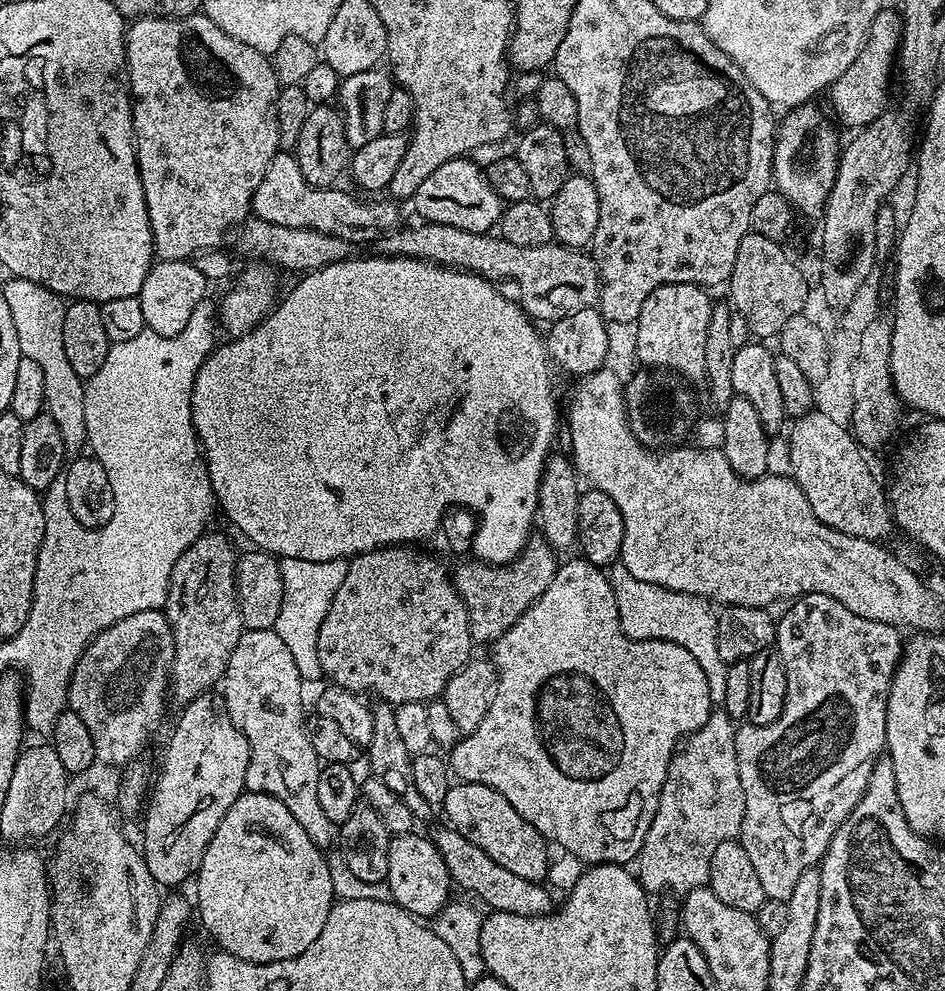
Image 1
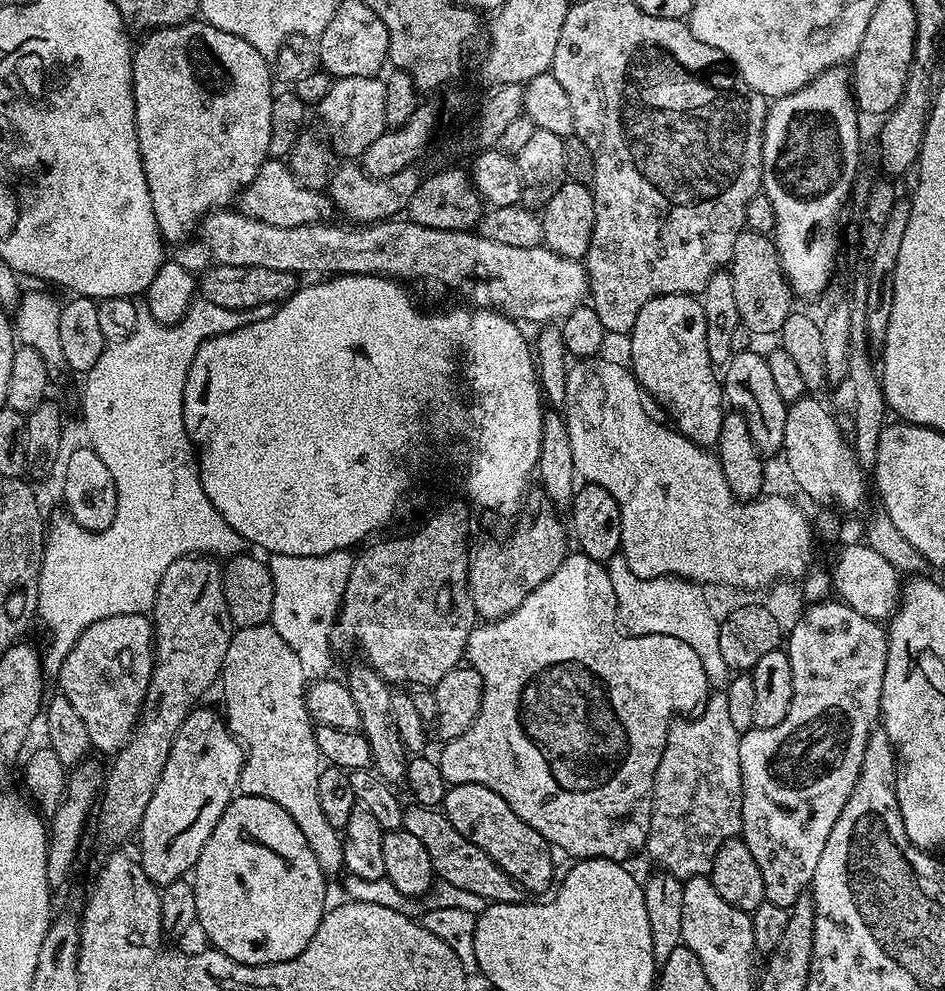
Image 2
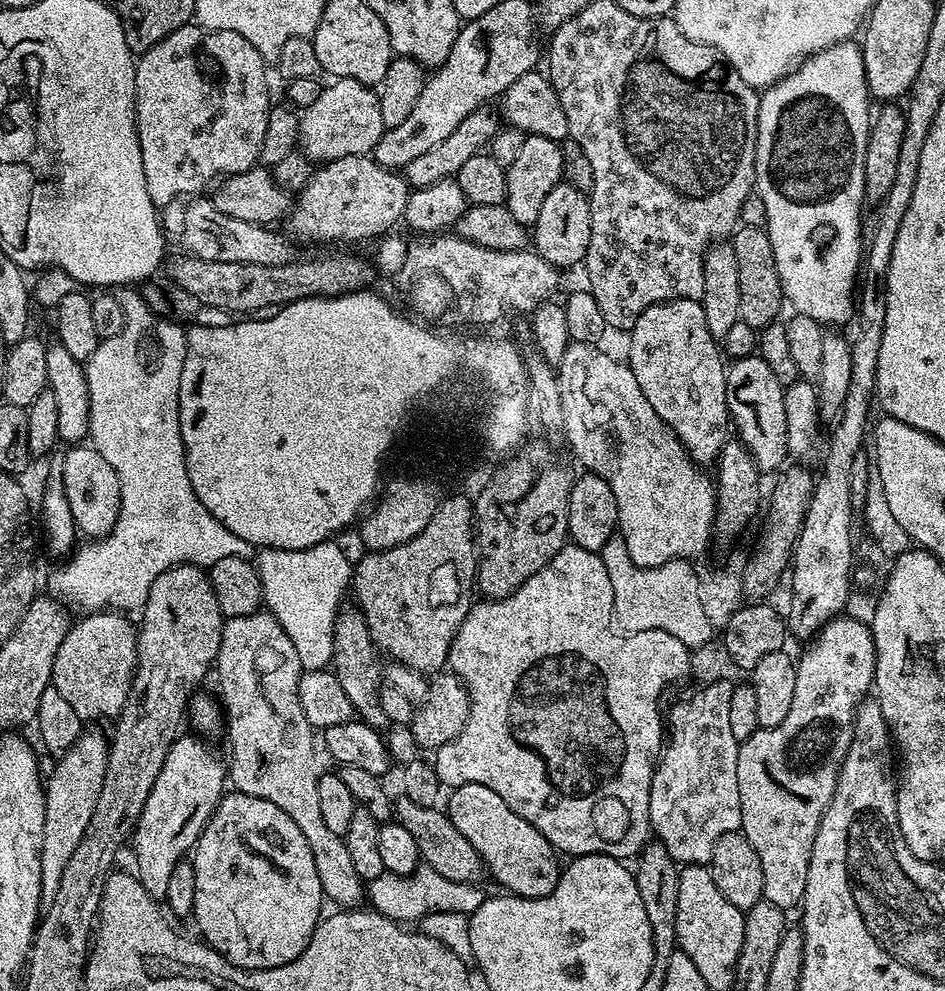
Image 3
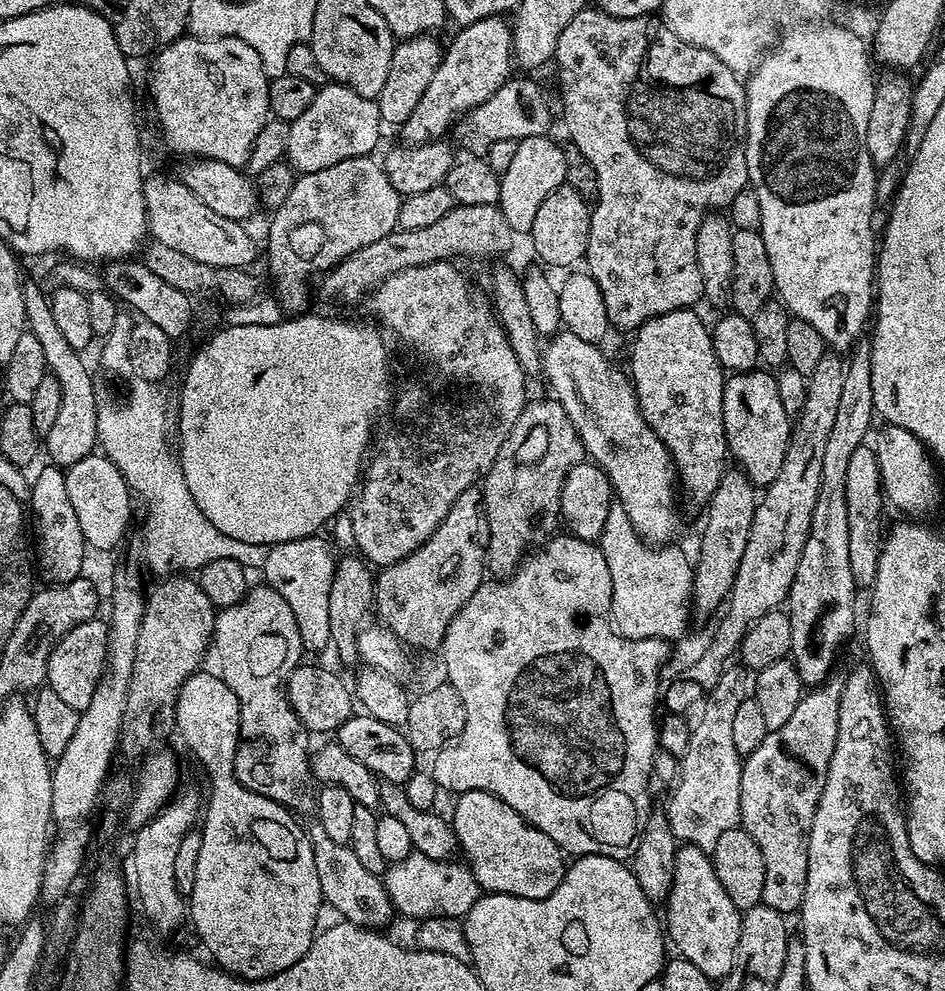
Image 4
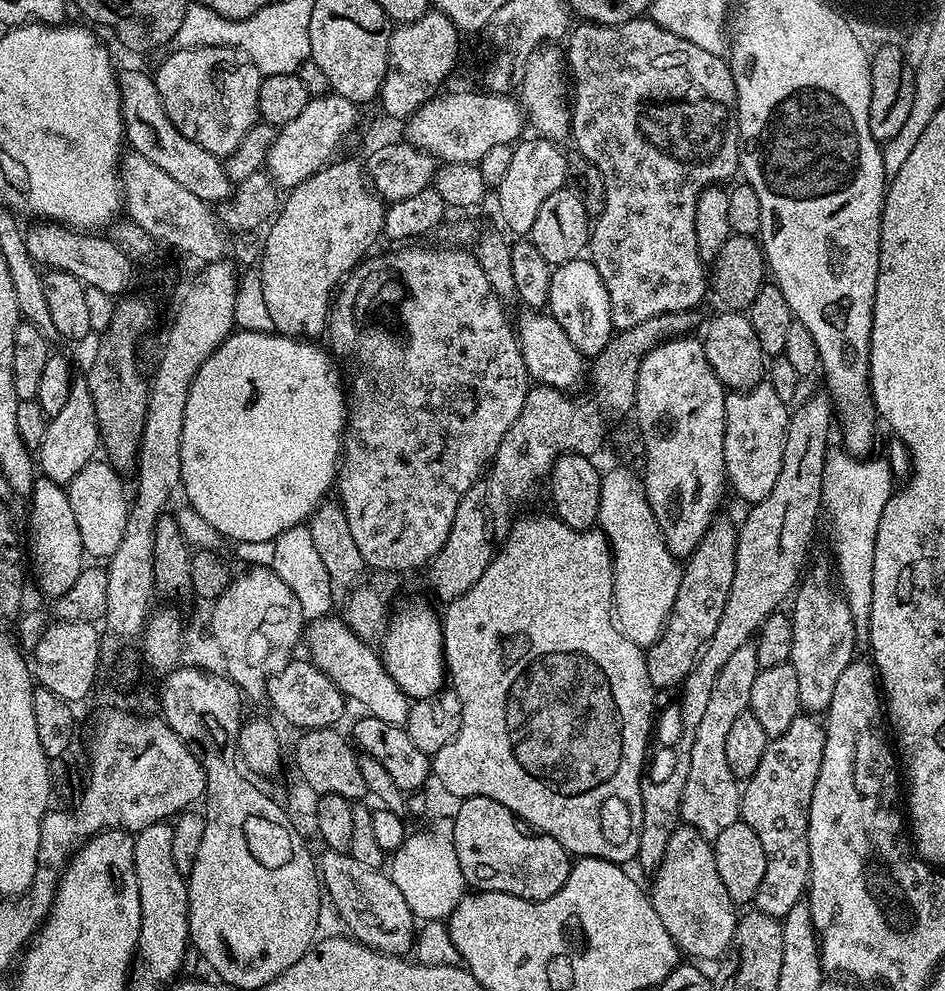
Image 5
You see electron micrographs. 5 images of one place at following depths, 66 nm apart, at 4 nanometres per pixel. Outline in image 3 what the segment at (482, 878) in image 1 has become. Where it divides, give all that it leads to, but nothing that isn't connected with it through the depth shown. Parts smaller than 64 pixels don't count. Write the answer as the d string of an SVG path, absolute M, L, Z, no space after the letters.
M399 795L393 803L393 815L395 823L405 827L413 835L421 861L427 867L459 884L474 884L485 879L486 869L478 850L470 846L470 842L459 833L457 826L441 807L418 806L416 802L410 802L405 796Z

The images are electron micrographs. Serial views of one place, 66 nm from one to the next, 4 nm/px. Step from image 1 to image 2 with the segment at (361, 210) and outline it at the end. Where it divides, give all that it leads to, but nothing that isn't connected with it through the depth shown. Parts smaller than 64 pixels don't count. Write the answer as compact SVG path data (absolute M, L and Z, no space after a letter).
M280 158L265 160L258 174L254 174L254 182L246 185L244 191L240 193L238 208L244 215L258 222L287 228L327 221L331 217L328 215L333 215L334 212L331 199L324 192L315 192L297 182L287 163Z

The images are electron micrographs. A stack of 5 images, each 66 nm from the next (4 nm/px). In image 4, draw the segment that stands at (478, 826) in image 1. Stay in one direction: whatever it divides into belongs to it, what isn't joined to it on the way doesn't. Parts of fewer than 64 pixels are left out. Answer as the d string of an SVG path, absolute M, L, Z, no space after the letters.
M474 790L459 793L455 800L450 815L452 832L459 851L464 851L466 866L485 893L501 892L541 900L558 890L566 871L566 856L554 838L526 823L506 802L494 798L494 794Z

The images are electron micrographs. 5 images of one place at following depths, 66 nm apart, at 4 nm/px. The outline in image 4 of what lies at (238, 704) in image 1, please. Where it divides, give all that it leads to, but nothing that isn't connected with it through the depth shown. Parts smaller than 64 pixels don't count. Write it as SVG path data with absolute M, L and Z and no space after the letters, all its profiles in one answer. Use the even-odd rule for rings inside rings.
M267 586L249 587L248 593L239 604L229 608L221 608L216 614L216 631L214 633L214 652L220 659L218 674L234 690L234 698L240 703L240 734L245 741L261 740L268 744L264 756L248 742L241 743L236 749L236 781L246 790L254 790L254 794L262 794L262 798L270 798L283 804L289 810L309 807L308 780L310 781L310 733L303 722L294 714L286 695L288 676L301 663L302 645L298 634L298 624L294 622L294 614L286 600L274 589ZM318 822L313 823L312 828L307 829L307 834L308 839L312 841L314 867L318 869L318 882L320 883L320 894L323 903L327 907L329 904L340 915L337 917L343 918L347 923L356 924L360 928L380 930L383 929L383 924L390 923L392 916L394 917L394 909L383 879L370 874L370 870L366 870L366 866L362 866L362 862L358 862L358 854L354 854L354 850L348 844L333 842L326 834L326 830L322 830L322 826Z

